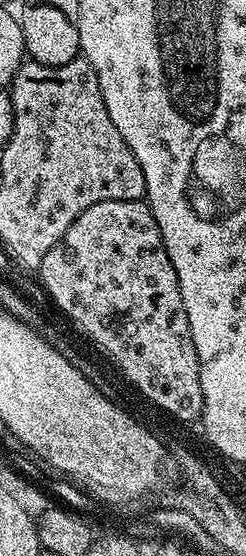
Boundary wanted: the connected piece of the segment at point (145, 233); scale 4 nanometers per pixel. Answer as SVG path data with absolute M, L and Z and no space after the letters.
M108 200L83 210L83 214L79 214L79 218L75 218L75 222L71 222L67 234L63 234L63 238L59 238L59 242L55 246L51 246L51 250L47 250L39 269L39 275L41 275L39 284L47 293L48 299L53 299L57 303L58 310L66 312L93 339L94 346L99 351L106 352L121 367L122 374L133 383L132 387L136 391L152 396L153 399L158 400L158 404L173 409L177 415L193 416L193 413L197 412L200 404L201 385L199 354L195 350L195 342L191 338L191 326L187 322L187 310L183 306L183 294L179 290L179 278L175 274L175 266L171 266L171 258L163 246L163 234L155 222L153 211L149 209L145 200Z

